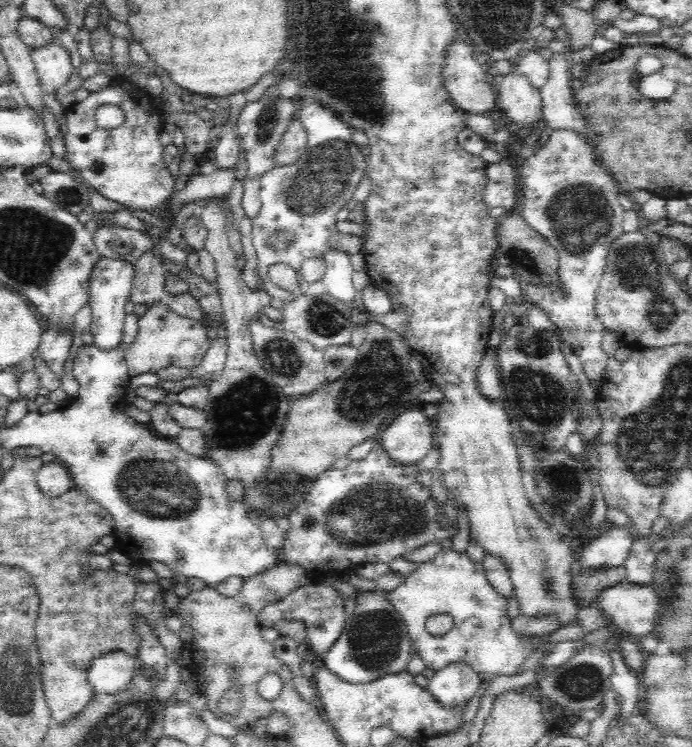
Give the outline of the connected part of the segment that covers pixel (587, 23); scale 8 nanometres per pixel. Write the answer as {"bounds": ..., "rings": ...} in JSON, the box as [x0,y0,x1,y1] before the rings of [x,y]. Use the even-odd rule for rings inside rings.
{"bounds":[558,4,599,51],"rings":[[[564,4],[558,15],[569,34],[569,41],[566,43],[569,50],[579,51],[585,46],[591,46],[590,41],[596,34],[599,23],[592,13]]]}

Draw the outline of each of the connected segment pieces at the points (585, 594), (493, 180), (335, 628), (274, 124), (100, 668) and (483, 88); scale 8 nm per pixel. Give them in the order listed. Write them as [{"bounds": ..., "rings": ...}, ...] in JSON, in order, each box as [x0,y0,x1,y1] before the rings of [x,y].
[{"bounds":[572,565,627,609],"rings":[[[624,565],[609,569],[574,570],[572,579],[572,593],[578,609],[584,609],[596,604],[602,592],[627,580]]]},{"bounds":[484,160,519,210],"rings":[[[508,160],[487,164],[488,186],[484,188],[484,204],[488,207],[502,206],[508,210],[518,207],[519,193],[516,191],[515,168]]]},{"bounds":[259,584,348,656],"rings":[[[308,584],[291,592],[289,596],[270,602],[259,615],[259,624],[262,627],[273,628],[279,620],[296,620],[306,627],[306,645],[309,652],[323,656],[330,652],[332,646],[344,632],[348,614],[344,611],[344,600],[331,586]]]},{"bounds":[236,93,304,219],"rings":[[[269,93],[258,102],[247,103],[244,110],[240,112],[238,123],[236,124],[236,133],[242,141],[242,150],[246,152],[246,164],[248,172],[244,178],[244,194],[242,208],[245,215],[253,219],[261,209],[259,183],[264,173],[269,172],[274,167],[275,151],[280,144],[290,122],[299,117],[299,108],[297,105],[304,105],[302,93],[292,98],[284,98],[275,93]]]},{"bounds":[88,652,139,694],"rings":[[[110,652],[94,658],[88,668],[88,681],[95,694],[118,694],[139,669],[138,660],[124,652]]]},{"bounds":[442,36,497,115],"rings":[[[459,36],[454,38],[454,42],[448,46],[446,50],[446,58],[442,64],[442,81],[444,81],[444,88],[448,91],[452,102],[457,108],[466,112],[468,115],[489,115],[492,110],[496,110],[497,91],[495,82],[489,79],[490,71],[483,69],[478,63],[477,57],[473,54],[474,46],[466,40],[466,36]]]}]

